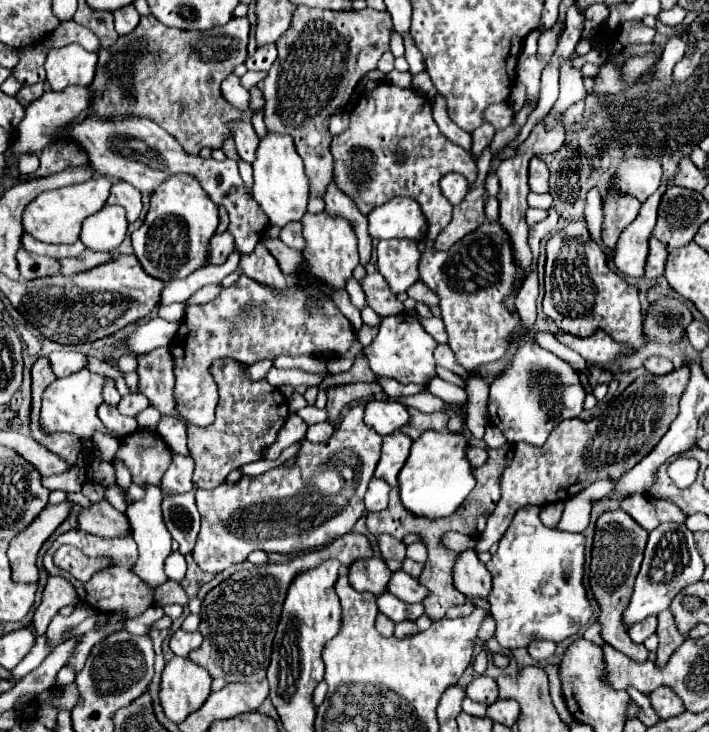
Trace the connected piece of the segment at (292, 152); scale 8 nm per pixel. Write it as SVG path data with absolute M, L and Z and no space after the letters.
M268 133L264 139L260 139L260 147L256 151L254 161L254 187L252 197L260 205L260 209L266 213L270 225L284 227L290 221L300 221L306 213L308 205L308 177L304 173L302 159L292 143L292 137Z

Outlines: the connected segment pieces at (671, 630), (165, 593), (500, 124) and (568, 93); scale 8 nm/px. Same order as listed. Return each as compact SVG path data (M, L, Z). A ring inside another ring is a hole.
M666 609L658 615L658 631L656 635L660 637L660 645L658 645L658 663L666 663L670 659L670 655L682 645L682 633L676 627L676 621L672 617L672 611Z
M166 581L164 587L160 587L160 591L154 591L154 605L170 605L170 603L180 603L180 605L186 605L188 603L188 595L186 591L182 589L180 583L176 581Z
M496 103L496 105L492 105L492 107L488 107L488 109L484 111L484 121L490 123L496 131L500 131L500 129L504 129L504 127L510 125L512 113L514 113L514 111L510 109L508 103Z
M560 59L560 97L554 103L550 115L544 119L550 127L556 123L556 119L576 101L586 97L586 89L582 83L582 73L572 65L568 59Z

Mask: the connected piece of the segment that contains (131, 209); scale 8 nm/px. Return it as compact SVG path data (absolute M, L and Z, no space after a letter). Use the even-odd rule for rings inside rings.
M116 181L110 189L110 197L108 197L108 205L120 205L126 209L126 217L128 223L134 223L140 217L142 211L142 201L140 201L140 191L136 187L132 187L126 181Z

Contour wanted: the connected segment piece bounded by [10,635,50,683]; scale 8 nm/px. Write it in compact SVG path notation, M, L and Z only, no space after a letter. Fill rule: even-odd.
M42 635L36 639L36 647L32 647L32 651L10 671L10 683L18 683L26 673L36 669L46 659L48 653L50 653L50 647L46 645L46 637Z

